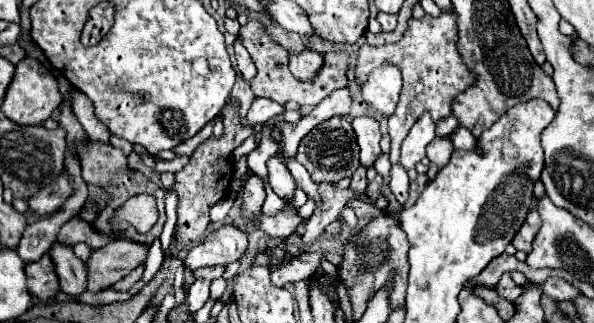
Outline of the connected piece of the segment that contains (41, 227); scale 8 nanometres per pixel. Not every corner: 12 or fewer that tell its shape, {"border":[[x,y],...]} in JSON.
{"border":[[67,146],[65,170],[71,200],[53,216],[25,228],[17,254],[37,262],[57,242],[61,224],[81,210],[89,196],[81,164]]}

